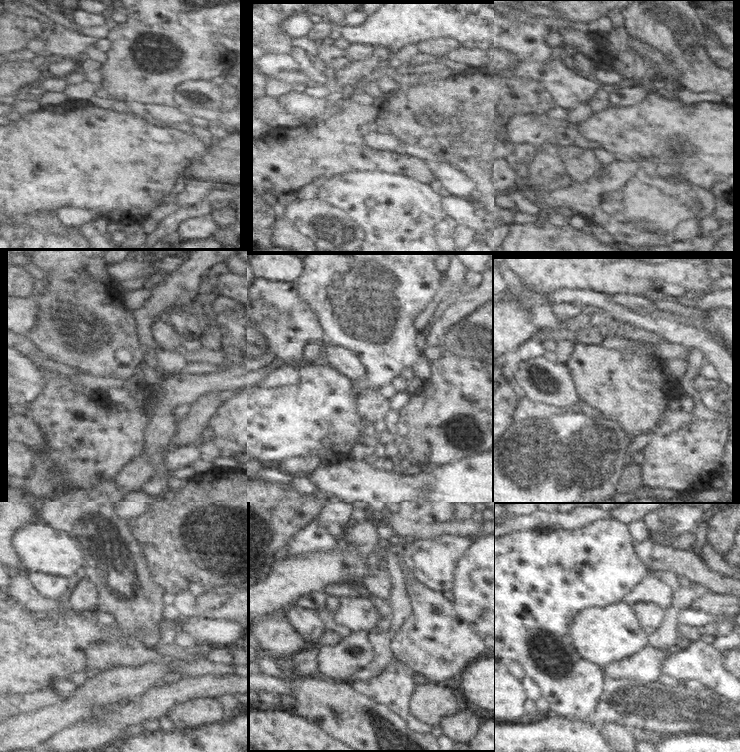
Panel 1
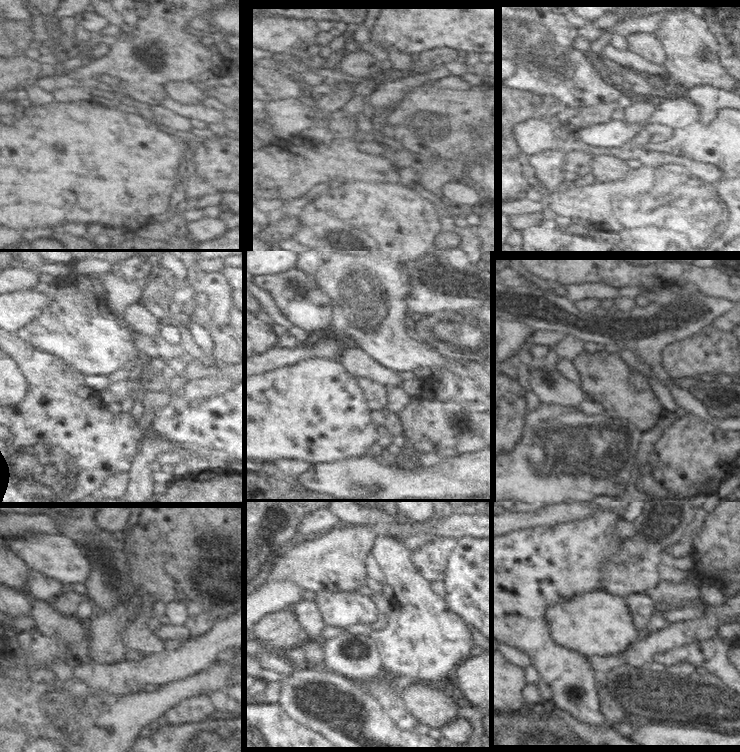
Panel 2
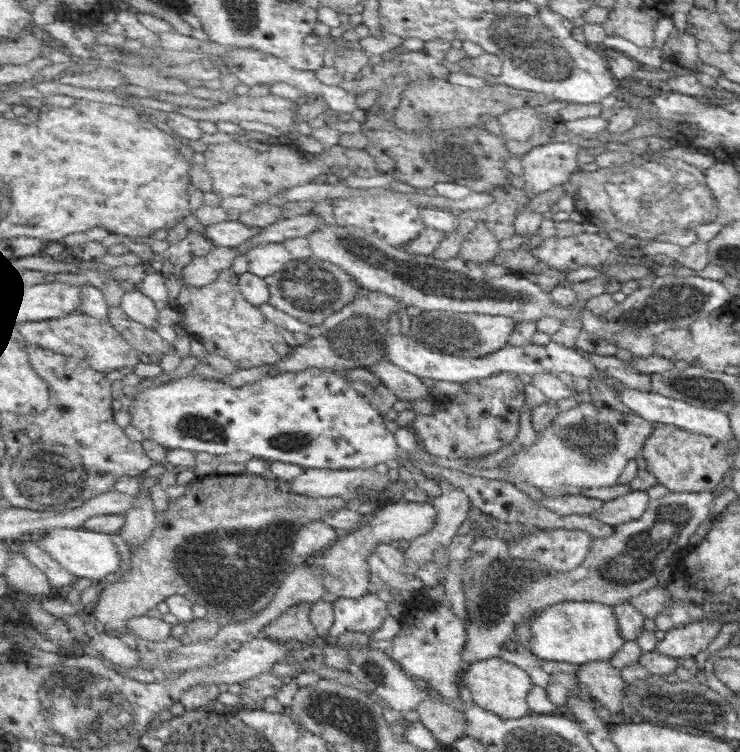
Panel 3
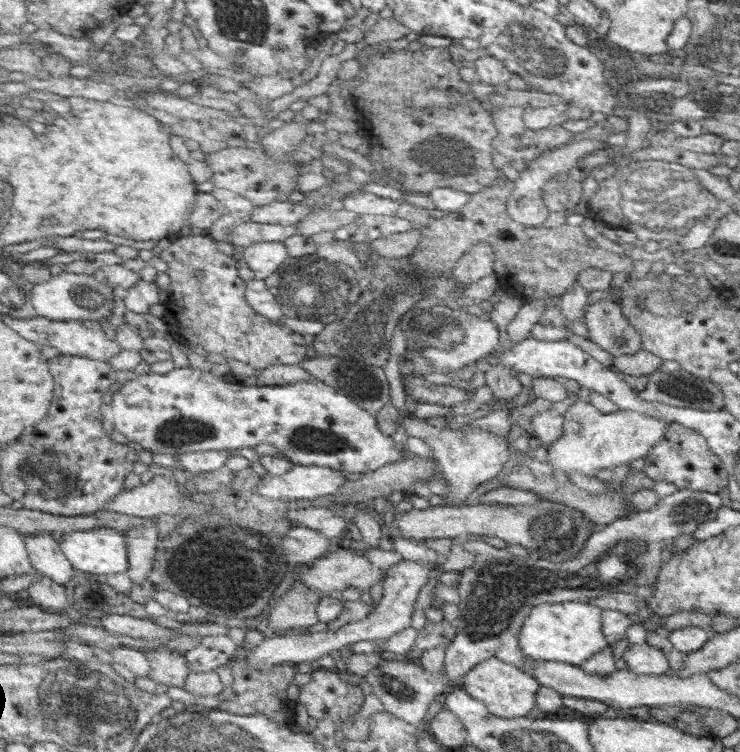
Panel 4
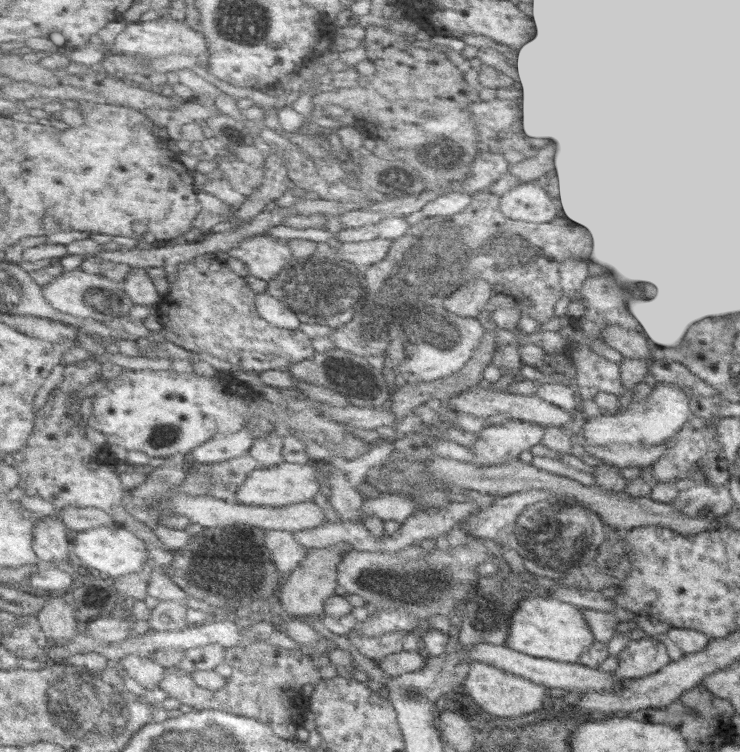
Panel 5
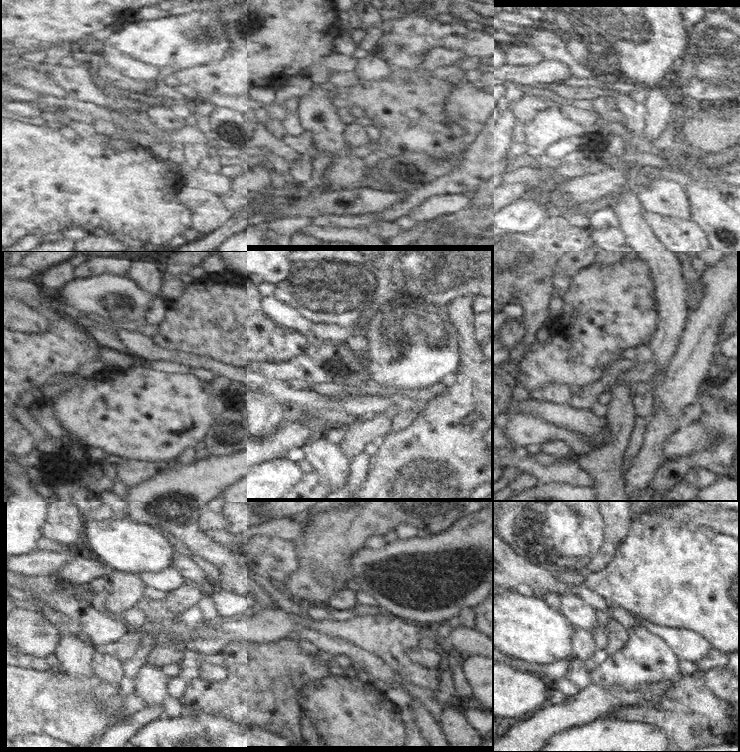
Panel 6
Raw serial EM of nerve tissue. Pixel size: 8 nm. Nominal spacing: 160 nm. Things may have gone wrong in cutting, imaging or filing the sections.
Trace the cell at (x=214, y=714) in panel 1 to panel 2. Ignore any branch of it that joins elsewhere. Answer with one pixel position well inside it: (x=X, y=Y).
(x=199, y=709)

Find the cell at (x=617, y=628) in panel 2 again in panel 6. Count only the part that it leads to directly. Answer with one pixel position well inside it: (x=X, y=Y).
(x=527, y=627)

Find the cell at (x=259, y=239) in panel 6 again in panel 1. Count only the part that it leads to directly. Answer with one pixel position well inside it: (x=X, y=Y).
(x=272, y=264)

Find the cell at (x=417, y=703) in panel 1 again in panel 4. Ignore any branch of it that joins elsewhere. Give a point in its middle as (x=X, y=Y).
(x=449, y=729)

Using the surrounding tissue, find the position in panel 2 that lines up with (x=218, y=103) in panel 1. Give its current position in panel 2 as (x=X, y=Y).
(x=217, y=104)

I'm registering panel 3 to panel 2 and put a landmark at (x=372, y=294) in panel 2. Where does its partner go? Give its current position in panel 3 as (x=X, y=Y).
(x=376, y=297)

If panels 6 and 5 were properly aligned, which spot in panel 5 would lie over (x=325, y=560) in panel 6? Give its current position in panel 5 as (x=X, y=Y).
(x=327, y=567)

